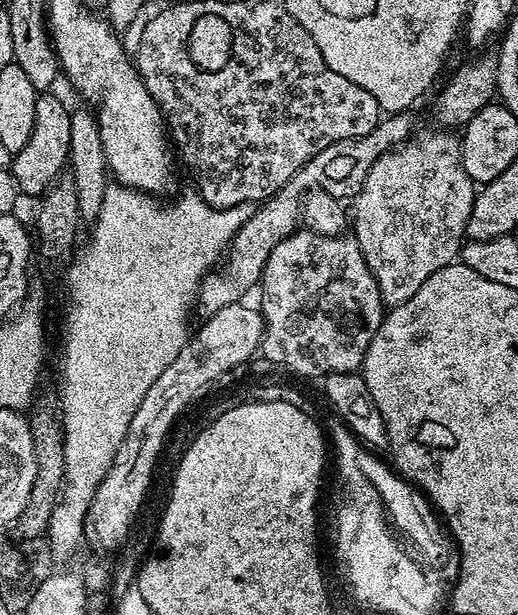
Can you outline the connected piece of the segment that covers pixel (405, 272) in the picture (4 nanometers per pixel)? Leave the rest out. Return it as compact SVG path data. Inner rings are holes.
M431 128L417 137L416 134L409 136L404 144L382 154L350 205L351 232L378 283L380 297L388 307L406 303L406 299L410 299L414 291L434 275L434 271L457 260L460 247L466 240L470 211L476 202L478 189L470 175L466 175L461 138L455 132Z

